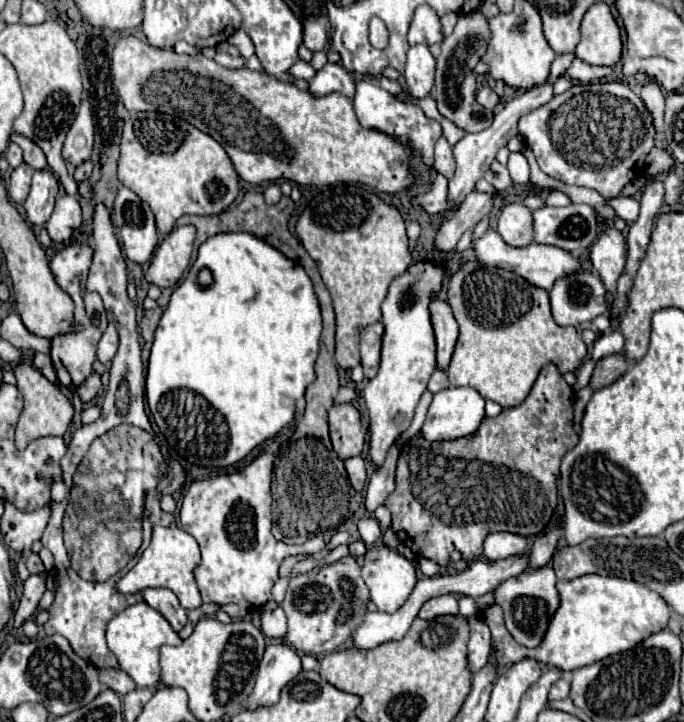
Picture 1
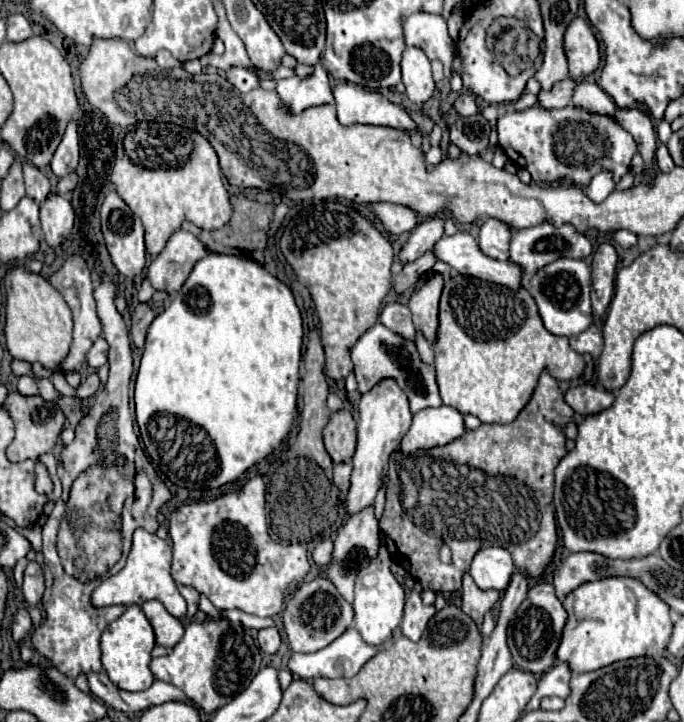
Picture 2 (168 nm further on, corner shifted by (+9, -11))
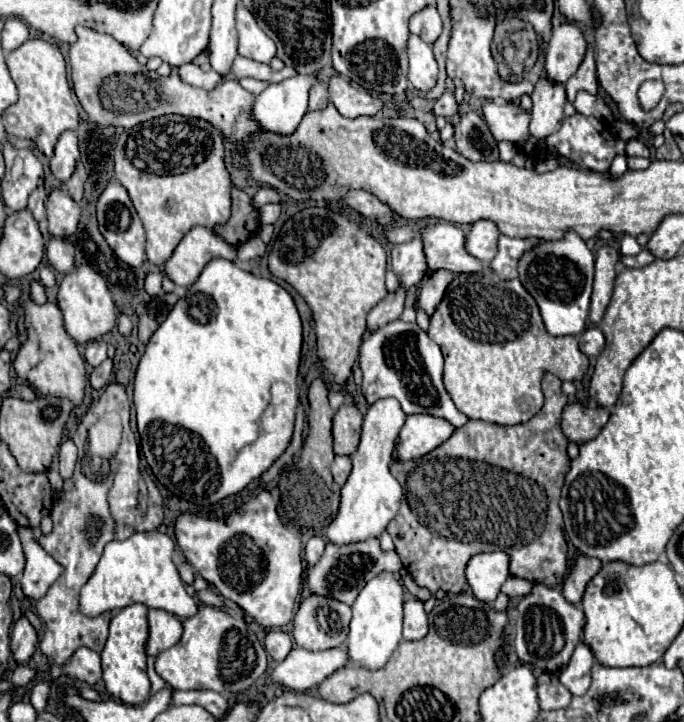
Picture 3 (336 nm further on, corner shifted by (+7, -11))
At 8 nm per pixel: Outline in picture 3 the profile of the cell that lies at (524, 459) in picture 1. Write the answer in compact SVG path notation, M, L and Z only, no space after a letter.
M544 374L544 406L532 420L524 424L498 426L482 420L468 420L468 424L456 428L444 444L426 456L410 462L394 462L390 466L392 476L404 488L404 498L400 512L388 524L388 534L396 544L396 552L402 558L402 564L420 588L428 588L430 592L442 588L446 592L460 594L468 588L464 578L468 560L474 554L496 550L508 554L512 576L530 580L534 584L560 588L568 568L568 544L566 538L562 542L564 522L558 500L564 486L564 476L570 468L570 458L566 454L568 440L560 430L560 416L568 404L568 396L560 386L560 378L554 374Z

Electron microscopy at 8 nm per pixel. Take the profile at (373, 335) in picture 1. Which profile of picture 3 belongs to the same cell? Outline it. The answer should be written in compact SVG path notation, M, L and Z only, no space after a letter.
M394 320L384 328L370 332L360 346L360 368L364 372L362 394L374 404L382 398L396 398L406 414L430 414L446 418L454 428L460 428L468 418L458 412L442 384L442 354L436 342L428 338L420 326L404 320Z

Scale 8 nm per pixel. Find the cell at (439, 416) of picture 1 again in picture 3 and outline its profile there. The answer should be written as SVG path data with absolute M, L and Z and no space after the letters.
M414 414L406 416L406 422L400 430L396 452L400 460L408 462L420 458L446 442L454 432L454 426L444 418L428 416L428 414Z

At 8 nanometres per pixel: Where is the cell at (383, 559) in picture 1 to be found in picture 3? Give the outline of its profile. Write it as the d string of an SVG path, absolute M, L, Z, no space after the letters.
M380 572L360 590L352 604L352 620L346 640L350 664L358 664L368 670L380 670L390 660L392 652L402 640L402 602L402 584L390 572Z

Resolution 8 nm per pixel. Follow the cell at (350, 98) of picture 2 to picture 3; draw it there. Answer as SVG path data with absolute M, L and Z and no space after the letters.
M332 76L330 78L328 94L330 94L330 102L346 118L374 116L382 110L382 102L378 98L372 98L370 94L366 94L364 88L360 88L356 84L350 84L342 76Z

